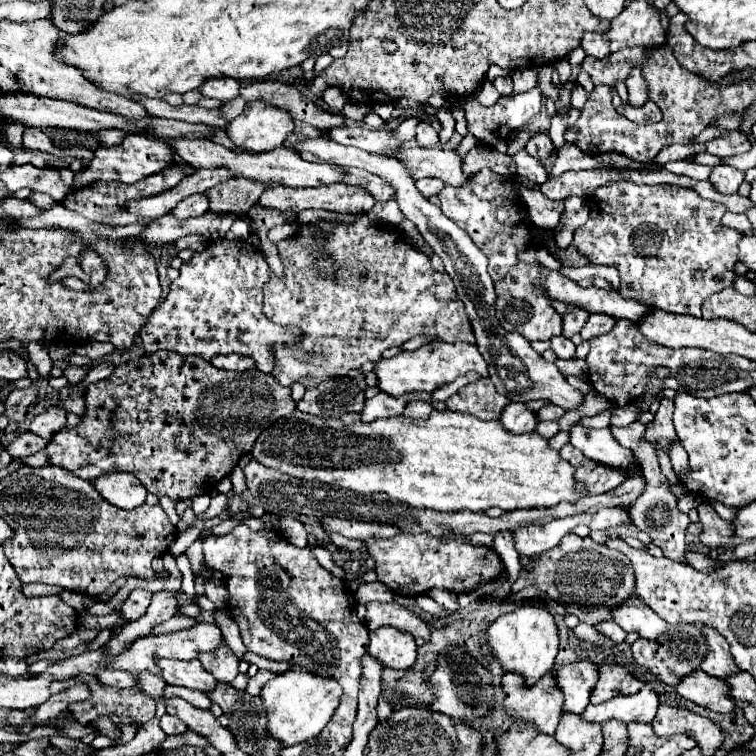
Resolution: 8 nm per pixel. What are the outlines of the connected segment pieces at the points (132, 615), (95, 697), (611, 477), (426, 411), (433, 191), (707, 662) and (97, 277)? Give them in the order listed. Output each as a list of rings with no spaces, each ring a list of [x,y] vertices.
[[[144,589],[132,591],[132,593],[128,595],[128,599],[124,601],[124,605],[120,607],[122,617],[120,617],[120,621],[118,621],[118,625],[114,627],[112,633],[120,633],[120,629],[122,629],[126,623],[134,621],[136,617],[142,617],[142,615],[146,613],[148,605],[150,605],[150,599],[152,599],[152,593],[150,593],[150,591],[144,591]]]
[[[92,677],[90,697],[86,701],[70,703],[70,713],[82,725],[94,723],[98,717],[120,717],[130,719],[134,725],[144,725],[156,713],[156,701],[150,701],[138,687],[132,689],[118,689],[118,687],[104,687]]]
[[[570,443],[560,449],[560,457],[576,467],[576,479],[588,487],[588,495],[608,493],[610,489],[616,489],[628,477],[622,471],[616,471],[616,469],[610,469],[596,461],[586,459],[582,451],[572,447]]]
[[[410,401],[410,403],[406,405],[406,409],[404,409],[402,415],[406,415],[406,419],[416,421],[416,419],[428,419],[432,411],[434,411],[434,409],[432,409],[430,403],[424,403],[424,401]]]
[[[418,179],[416,181],[416,189],[424,195],[424,197],[432,197],[438,195],[444,189],[444,183],[438,179]]]
[[[702,625],[702,635],[708,639],[710,651],[706,653],[706,659],[702,663],[702,671],[712,675],[712,677],[728,677],[730,673],[738,671],[738,667],[734,665],[734,657],[730,657],[730,645],[724,637],[720,637],[720,633],[716,633],[712,627]]]
[[[84,249],[82,257],[78,257],[78,263],[82,271],[90,277],[90,285],[100,285],[106,277],[106,265],[102,265],[102,257],[94,253],[94,249]]]

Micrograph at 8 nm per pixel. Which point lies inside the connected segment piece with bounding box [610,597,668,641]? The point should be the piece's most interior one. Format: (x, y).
(632, 615)

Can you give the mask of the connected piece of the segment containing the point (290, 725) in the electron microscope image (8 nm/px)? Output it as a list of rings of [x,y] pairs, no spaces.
[[[290,669],[286,673],[276,675],[264,689],[262,701],[268,709],[268,731],[274,739],[282,743],[282,747],[296,745],[310,737],[316,737],[334,715],[342,695],[342,687],[334,683],[334,679],[322,679],[320,675],[308,669]]]

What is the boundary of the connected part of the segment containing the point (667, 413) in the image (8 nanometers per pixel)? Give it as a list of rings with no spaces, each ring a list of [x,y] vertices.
[[[662,399],[656,419],[646,427],[646,441],[650,441],[652,445],[656,443],[662,445],[666,451],[670,449],[670,443],[676,437],[674,425],[672,425],[672,411],[674,411],[674,403],[670,399]]]

